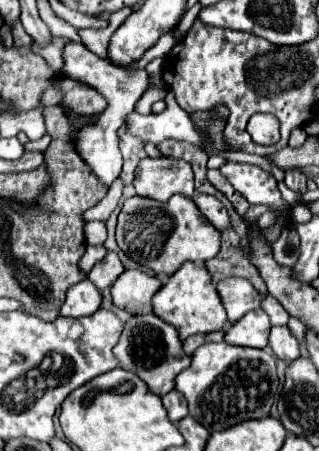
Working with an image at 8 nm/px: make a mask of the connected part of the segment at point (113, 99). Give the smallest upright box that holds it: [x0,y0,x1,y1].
[63,40,149,186]

